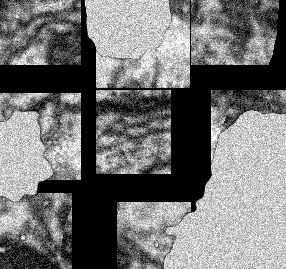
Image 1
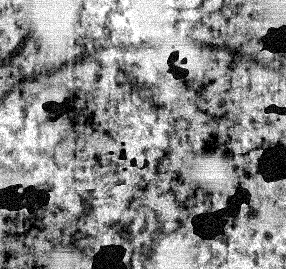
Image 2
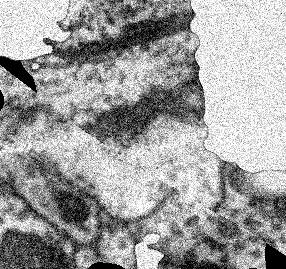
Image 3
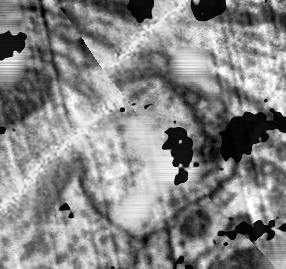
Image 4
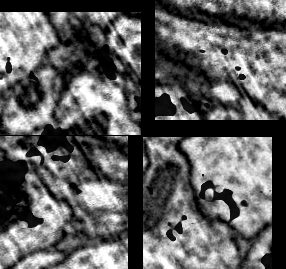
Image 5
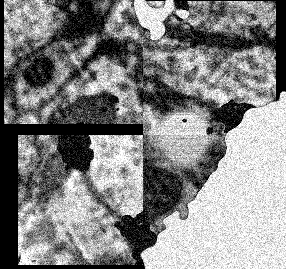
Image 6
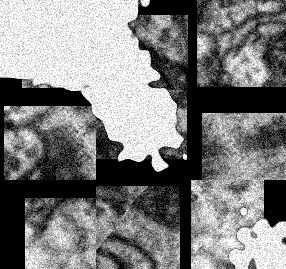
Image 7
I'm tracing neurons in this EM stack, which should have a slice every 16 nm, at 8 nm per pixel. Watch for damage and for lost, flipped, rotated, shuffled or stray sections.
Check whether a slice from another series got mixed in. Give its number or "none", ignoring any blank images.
2

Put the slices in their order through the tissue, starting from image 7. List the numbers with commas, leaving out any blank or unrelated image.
7, 5, 1, 4, 6, 3

